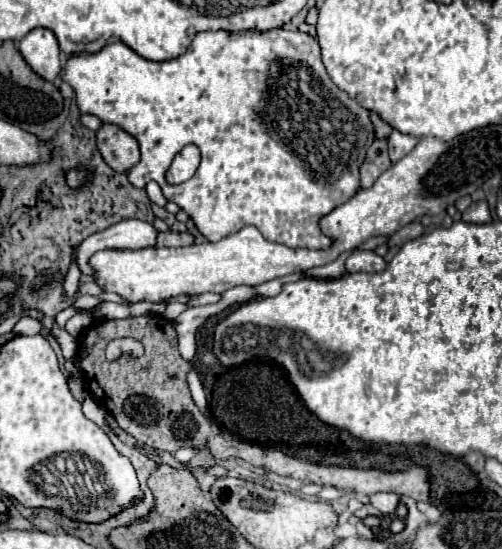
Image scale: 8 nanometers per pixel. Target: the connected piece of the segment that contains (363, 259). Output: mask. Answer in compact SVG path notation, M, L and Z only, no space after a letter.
M354 252L346 260L346 270L350 274L354 274L354 272L382 272L384 268L386 268L384 258L374 252Z

